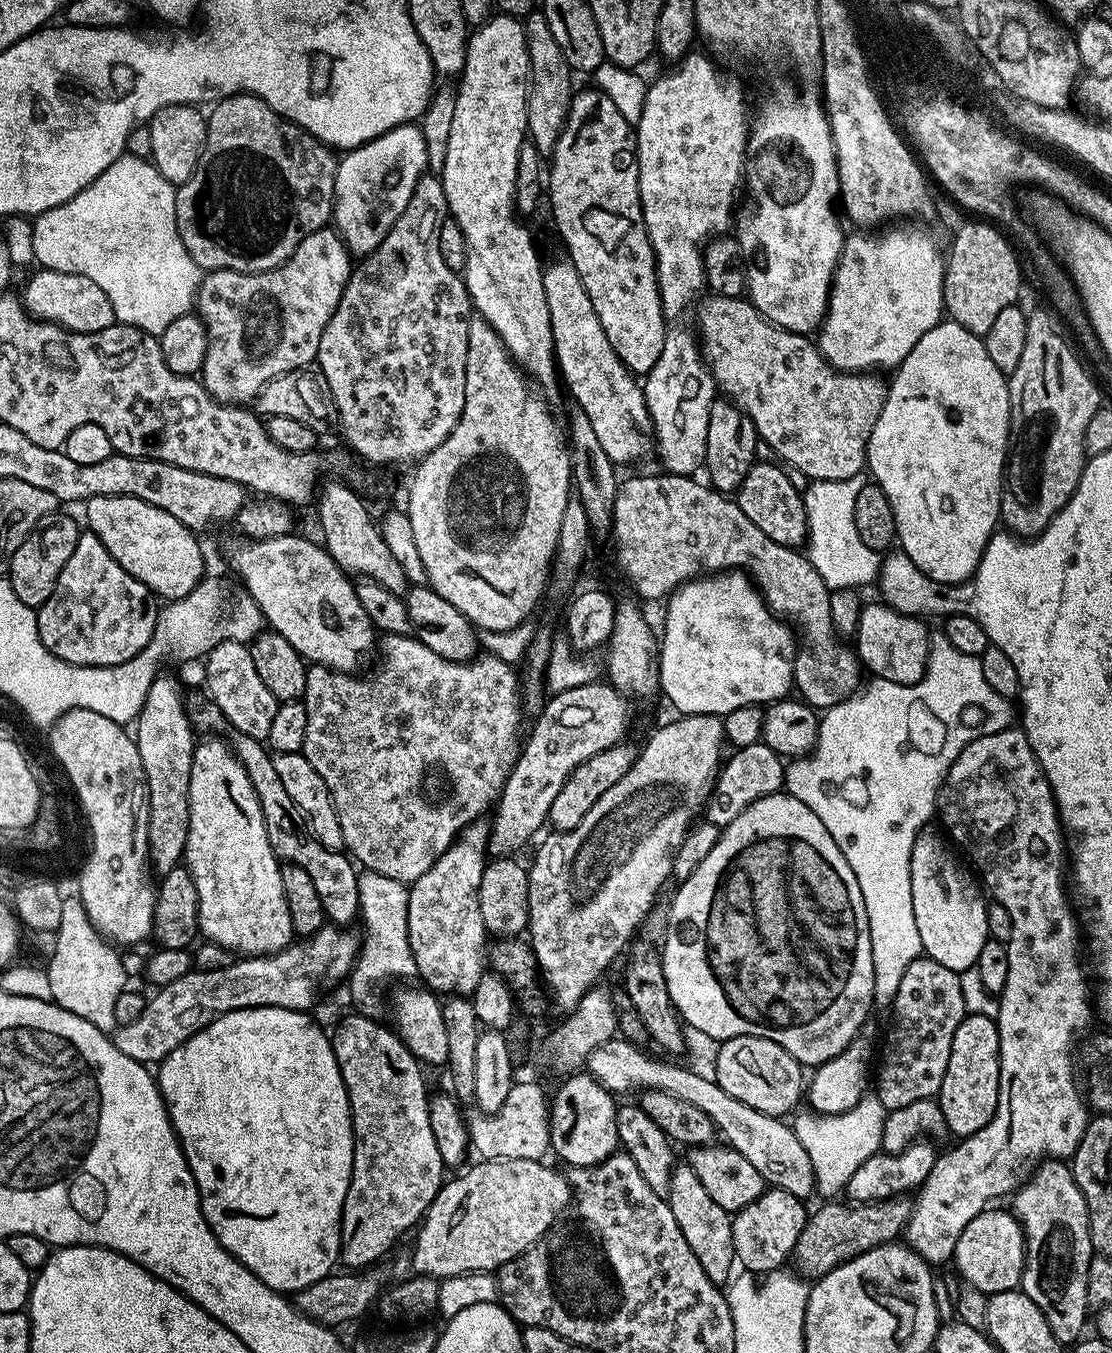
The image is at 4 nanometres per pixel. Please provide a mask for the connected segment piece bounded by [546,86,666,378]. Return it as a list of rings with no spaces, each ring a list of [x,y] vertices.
[[[592,86],[585,92],[577,91],[550,160],[552,169],[548,168],[546,172],[546,200],[548,198],[552,203],[556,228],[568,247],[567,259],[578,270],[582,286],[586,286],[586,294],[590,294],[590,302],[594,302],[594,314],[598,314],[606,338],[610,338],[614,354],[618,354],[629,372],[640,378],[647,377],[662,354],[666,321],[656,281],[656,259],[640,205],[640,175],[633,125],[622,118],[618,106],[614,106],[604,92]]]

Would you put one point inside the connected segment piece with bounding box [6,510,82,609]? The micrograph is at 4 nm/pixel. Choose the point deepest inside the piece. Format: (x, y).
(33, 570)

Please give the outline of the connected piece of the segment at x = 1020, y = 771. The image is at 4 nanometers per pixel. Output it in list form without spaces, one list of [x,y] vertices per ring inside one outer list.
[[[1009,726],[995,732],[989,736],[980,736],[977,740],[972,740],[960,751],[956,761],[948,767],[947,774],[944,775],[944,782],[936,794],[936,812],[938,820],[944,823],[943,831],[957,845],[964,847],[964,852],[970,859],[976,863],[976,868],[980,871],[979,879],[983,887],[989,892],[992,891],[991,899],[997,904],[1006,906],[1010,913],[1010,922],[1014,922],[1014,930],[1010,930],[1010,938],[1006,942],[1008,950],[1008,969],[1006,970],[1006,982],[1004,988],[998,993],[1000,1012],[995,1018],[1000,1035],[1000,1093],[998,1094],[998,1106],[994,1118],[982,1130],[978,1130],[972,1136],[963,1137],[959,1141],[957,1148],[952,1148],[949,1152],[941,1151],[934,1162],[934,1170],[930,1170],[928,1177],[924,1179],[918,1191],[914,1196],[912,1206],[912,1217],[907,1228],[904,1229],[902,1236],[908,1247],[921,1256],[929,1266],[944,1264],[953,1259],[956,1255],[958,1238],[962,1238],[962,1230],[970,1226],[970,1222],[980,1212],[985,1211],[993,1203],[995,1196],[1011,1197],[1016,1189],[1032,1175],[1034,1169],[1045,1160],[1064,1160],[1071,1158],[1076,1153],[1076,1148],[1082,1142],[1082,1134],[1086,1130],[1090,1119],[1090,1108],[1086,1103],[1085,1093],[1082,1088],[1076,1085],[1076,1068],[1074,1063],[1074,1053],[1077,1051],[1076,1039],[1088,1028],[1088,1023],[1094,1016],[1094,988],[1088,985],[1088,976],[1084,973],[1084,964],[1080,961],[1080,944],[1082,948],[1082,928],[1076,925],[1076,916],[1072,913],[1073,901],[1070,899],[1069,889],[1066,887],[1066,841],[1064,839],[1064,829],[1060,827],[1060,815],[1056,809],[1056,799],[1052,793],[1050,782],[1030,746],[1028,736],[1023,730],[1016,726]]]

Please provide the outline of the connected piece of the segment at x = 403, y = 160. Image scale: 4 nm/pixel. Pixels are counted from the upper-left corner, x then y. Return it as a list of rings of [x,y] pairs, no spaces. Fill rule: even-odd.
[[[415,123],[400,124],[386,134],[369,140],[361,148],[353,148],[336,166],[336,203],[332,220],[344,247],[353,257],[369,256],[382,238],[398,222],[402,210],[414,194],[414,186],[425,175],[428,144]]]

